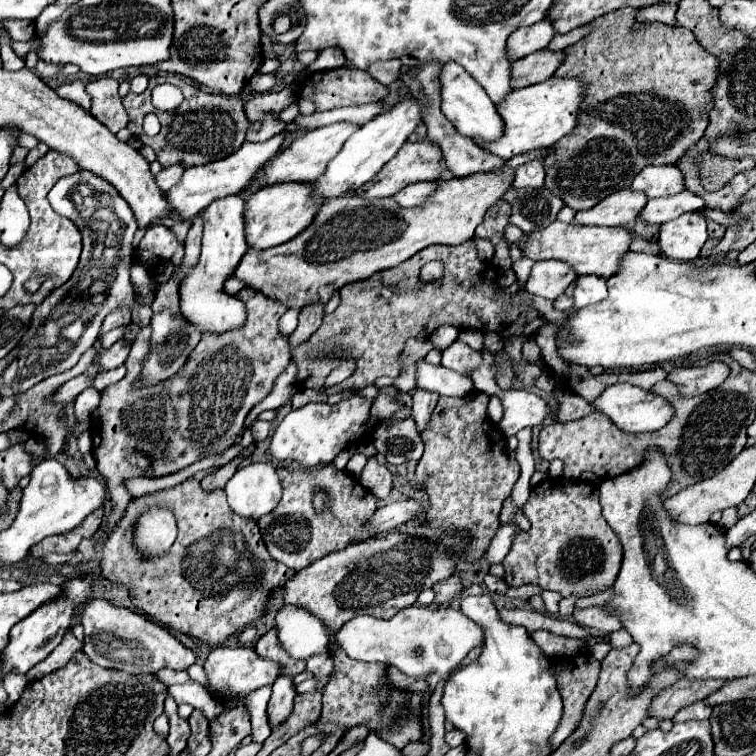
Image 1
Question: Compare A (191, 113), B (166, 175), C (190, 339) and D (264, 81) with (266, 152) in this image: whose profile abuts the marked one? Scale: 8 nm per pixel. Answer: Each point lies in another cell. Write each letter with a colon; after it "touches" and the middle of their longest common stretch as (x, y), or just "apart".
A: touches (217, 158)
B: touches (176, 181)
C: apart
D: apart

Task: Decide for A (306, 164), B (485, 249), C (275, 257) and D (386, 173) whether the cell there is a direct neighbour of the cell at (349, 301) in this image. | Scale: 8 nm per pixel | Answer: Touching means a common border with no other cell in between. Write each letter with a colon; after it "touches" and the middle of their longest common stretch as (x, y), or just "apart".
A: apart
B: touches (477, 253)
C: touches (404, 260)
D: apart

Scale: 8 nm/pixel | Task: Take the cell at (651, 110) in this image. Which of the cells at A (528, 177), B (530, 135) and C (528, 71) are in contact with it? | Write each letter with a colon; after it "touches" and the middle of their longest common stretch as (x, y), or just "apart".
A: touches (544, 172)
B: touches (579, 106)
C: touches (559, 63)

